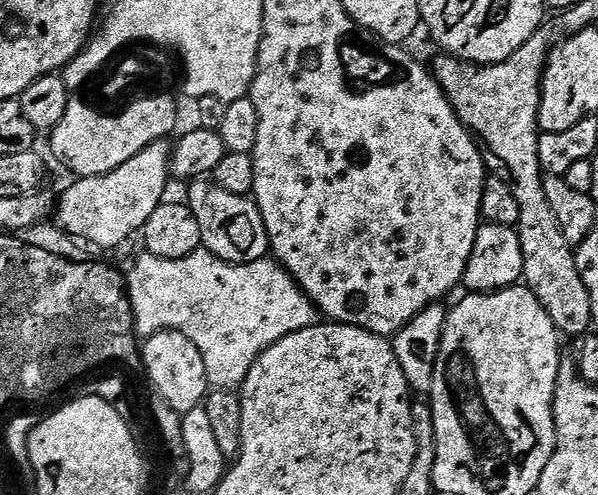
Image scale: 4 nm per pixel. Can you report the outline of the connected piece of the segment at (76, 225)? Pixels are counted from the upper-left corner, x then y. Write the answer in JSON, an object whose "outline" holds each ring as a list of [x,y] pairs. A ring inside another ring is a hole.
{"outline":[[[159,139],[142,153],[130,157],[126,165],[118,165],[110,173],[94,177],[80,177],[60,195],[60,204],[54,207],[54,222],[74,237],[86,237],[101,249],[120,247],[132,234],[143,232],[150,213],[165,202],[168,179],[172,175],[173,144],[168,139]]]}

